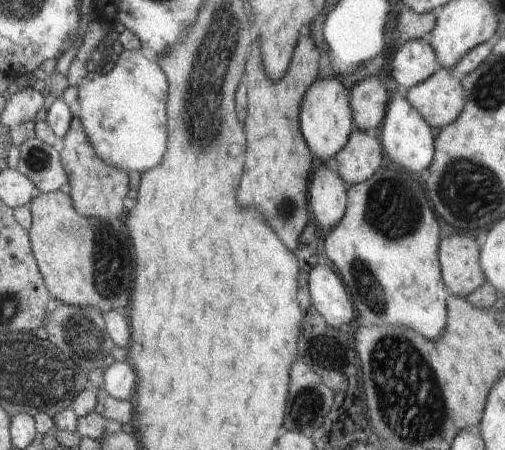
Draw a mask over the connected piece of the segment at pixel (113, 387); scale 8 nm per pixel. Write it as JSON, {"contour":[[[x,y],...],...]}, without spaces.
{"contour":[[[117,361],[105,368],[103,389],[116,400],[128,400],[133,403],[137,378],[127,361]]]}

